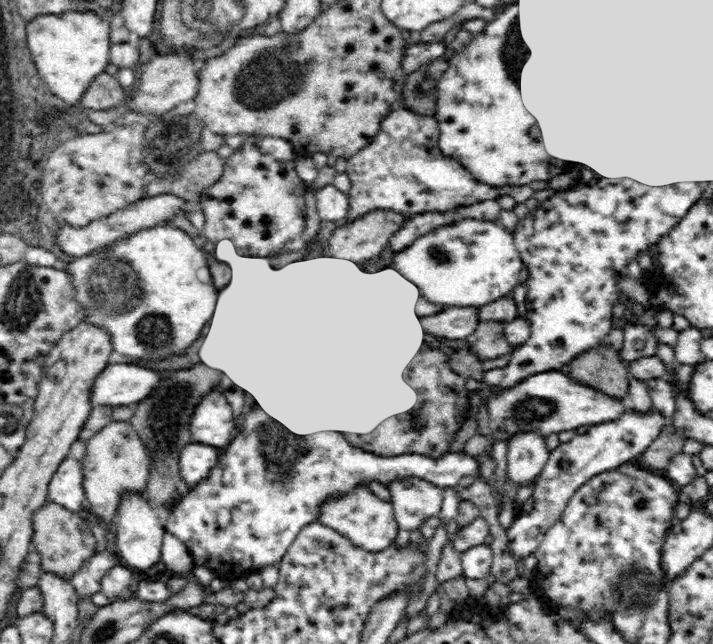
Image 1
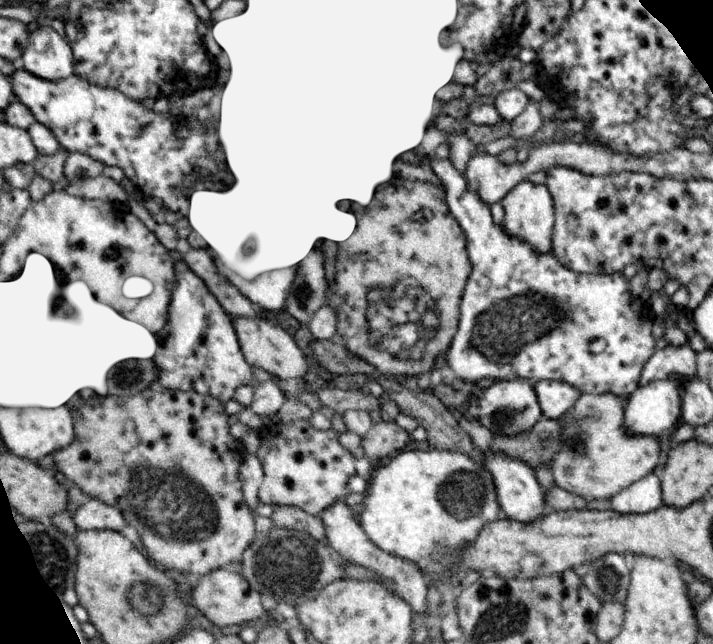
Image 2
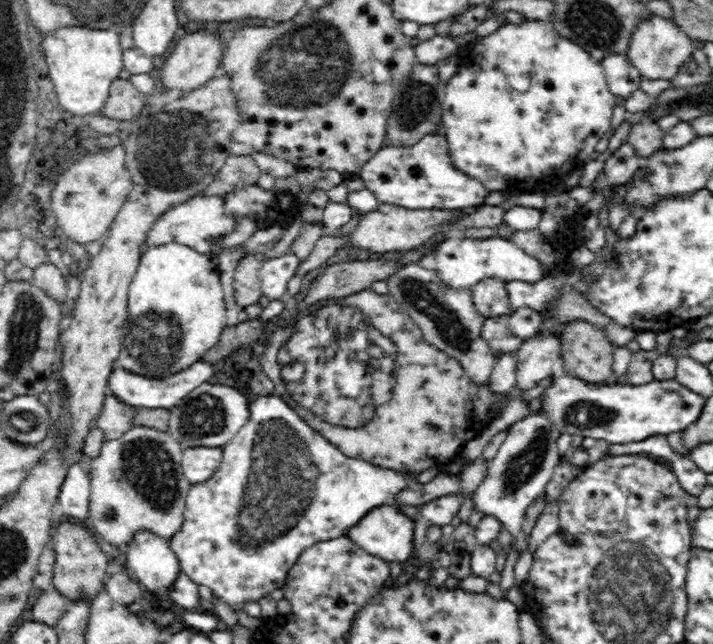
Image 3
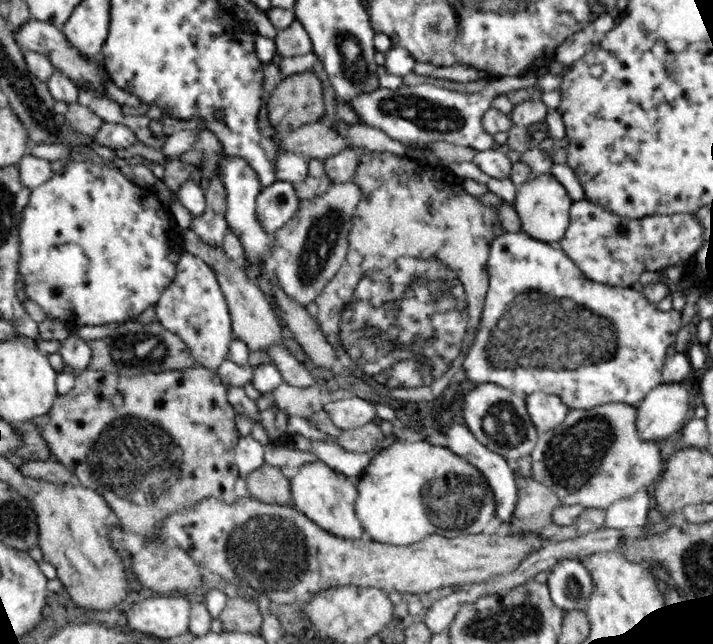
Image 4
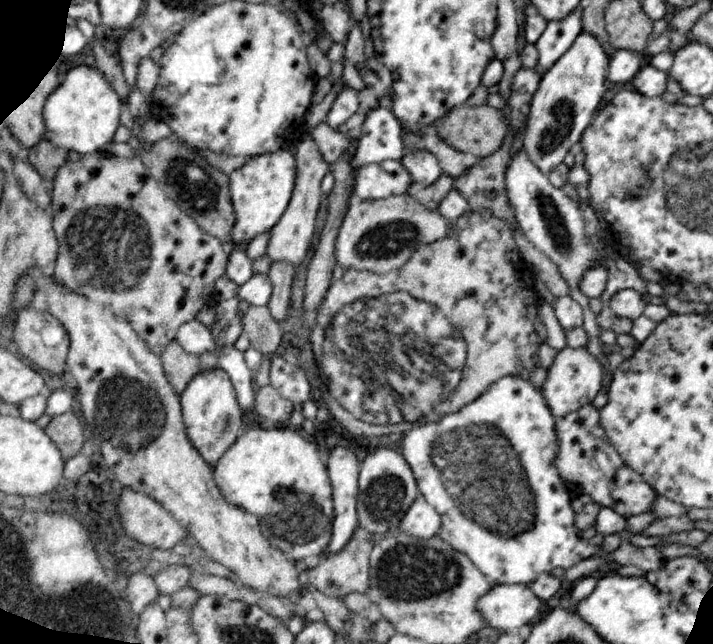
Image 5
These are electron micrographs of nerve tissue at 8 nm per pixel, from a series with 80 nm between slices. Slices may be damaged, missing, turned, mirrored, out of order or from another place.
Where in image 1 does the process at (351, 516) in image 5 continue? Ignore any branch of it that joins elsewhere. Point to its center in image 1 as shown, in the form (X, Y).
(119, 385)

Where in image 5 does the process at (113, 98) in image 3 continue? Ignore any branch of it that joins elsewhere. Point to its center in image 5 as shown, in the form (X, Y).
(65, 430)

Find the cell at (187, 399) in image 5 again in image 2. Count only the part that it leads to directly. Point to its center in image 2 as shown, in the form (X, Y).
(344, 530)

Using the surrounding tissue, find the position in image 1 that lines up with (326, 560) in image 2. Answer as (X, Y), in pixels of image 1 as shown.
(161, 183)

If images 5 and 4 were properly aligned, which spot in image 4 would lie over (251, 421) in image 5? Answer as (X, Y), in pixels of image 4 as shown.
(358, 467)

